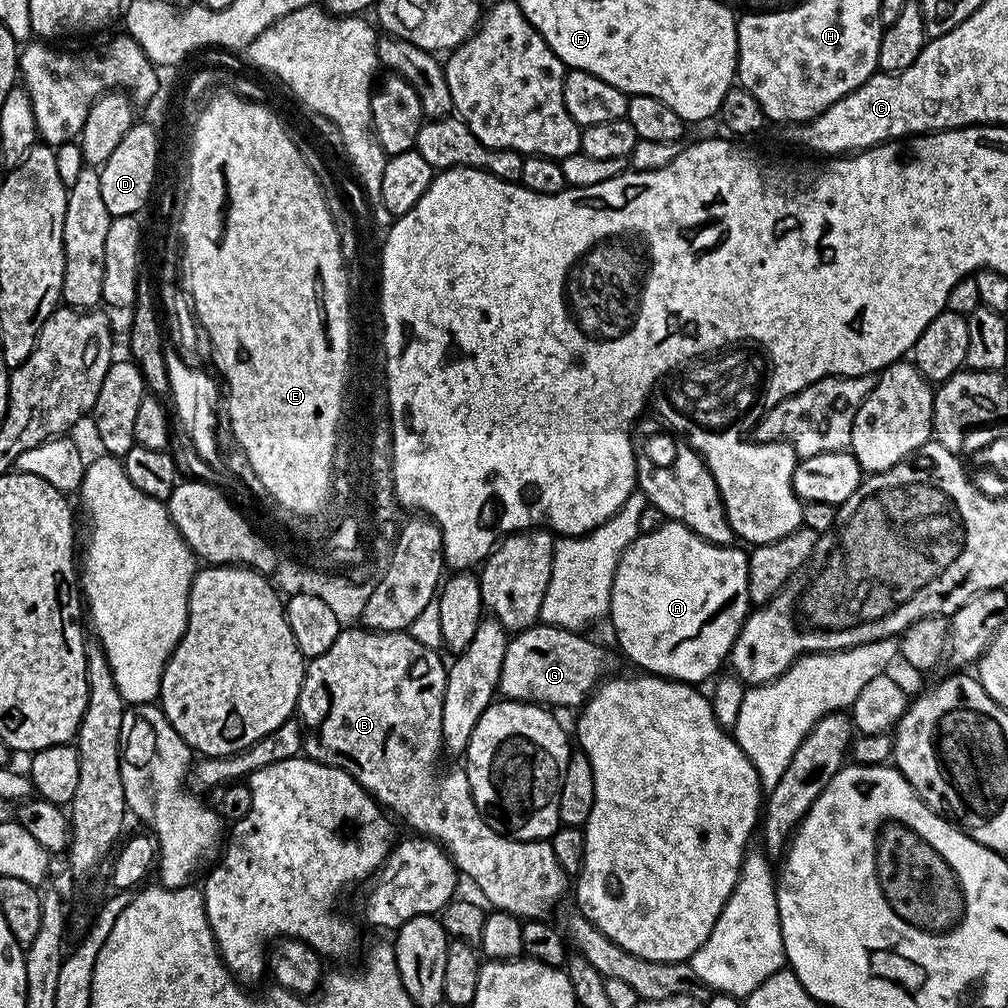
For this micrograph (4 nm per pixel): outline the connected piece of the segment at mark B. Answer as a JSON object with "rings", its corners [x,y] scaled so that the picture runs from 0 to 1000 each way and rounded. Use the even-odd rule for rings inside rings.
{"rings":[[[354,621],[354,623],[342,622],[335,629],[335,633],[331,633],[331,641],[327,641],[327,645],[323,645],[323,649],[309,652],[302,664],[302,676],[300,677],[296,699],[297,713],[304,723],[302,726],[302,746],[307,754],[315,754],[319,758],[326,758],[346,766],[377,797],[377,801],[388,807],[394,814],[402,813],[413,824],[410,826],[423,827],[424,832],[432,833],[447,849],[448,856],[452,858],[453,866],[457,870],[465,869],[472,876],[473,883],[488,896],[487,900],[489,902],[505,905],[507,909],[517,910],[521,914],[543,910],[543,905],[559,891],[560,884],[563,881],[564,884],[565,881],[564,870],[558,863],[558,859],[554,859],[554,851],[550,851],[547,836],[543,833],[510,833],[507,829],[499,829],[496,825],[491,825],[470,796],[463,765],[444,766],[441,770],[437,770],[436,764],[433,763],[433,757],[436,756],[437,750],[438,751],[440,741],[438,696],[442,688],[442,673],[444,672],[441,656],[437,656],[437,649],[434,644],[424,643],[413,636],[404,626],[371,627],[360,621]]]}

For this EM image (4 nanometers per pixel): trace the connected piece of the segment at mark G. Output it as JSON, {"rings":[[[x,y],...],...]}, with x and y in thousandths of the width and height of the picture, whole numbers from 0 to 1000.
{"rings":[[[539,617],[513,627],[502,641],[502,653],[498,657],[495,689],[501,694],[518,694],[552,702],[574,703],[591,686],[599,667],[599,647],[587,635],[582,635],[574,626],[553,623]]]}

